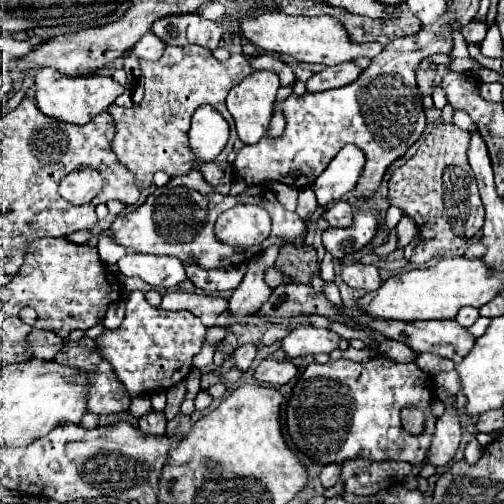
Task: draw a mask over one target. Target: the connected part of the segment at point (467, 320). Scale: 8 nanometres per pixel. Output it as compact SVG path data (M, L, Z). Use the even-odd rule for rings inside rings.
M462 308L458 314L456 314L456 322L464 328L470 328L474 322L478 320L478 308Z

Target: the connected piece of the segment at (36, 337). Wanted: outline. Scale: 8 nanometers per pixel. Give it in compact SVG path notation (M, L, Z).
M36 330L30 332L30 346L34 352L34 358L52 360L64 346L64 340L60 336L54 336L54 332L42 332Z

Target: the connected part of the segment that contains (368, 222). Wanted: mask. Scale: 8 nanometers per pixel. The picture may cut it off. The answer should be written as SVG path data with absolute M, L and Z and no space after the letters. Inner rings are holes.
M354 210L354 224L350 228L346 230L328 228L322 234L326 252L330 252L332 258L344 258L346 254L358 252L372 240L372 236L378 230L378 222L380 222L378 212Z

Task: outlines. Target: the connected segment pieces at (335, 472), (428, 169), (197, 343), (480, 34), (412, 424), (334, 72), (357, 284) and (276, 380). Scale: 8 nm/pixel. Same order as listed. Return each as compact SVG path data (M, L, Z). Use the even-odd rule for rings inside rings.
M326 464L326 466L322 468L322 474L320 474L322 486L324 486L324 488L332 488L332 486L338 482L340 472L342 472L342 464Z
M438 122L422 140L414 158L398 168L388 186L388 202L412 218L420 230L420 242L412 252L410 264L416 268L450 250L458 250L478 234L484 224L484 206L478 194L474 172L466 160L470 134L454 124Z
M142 290L128 292L126 316L118 330L104 330L102 336L96 338L104 360L114 366L116 376L126 386L126 390L136 396L154 394L156 390L168 390L182 382L192 370L192 358L200 352L206 336L206 326L194 314L166 312L162 308L154 308L146 302Z
M474 20L470 26L462 28L462 34L468 44L480 44L486 36L486 24L482 20Z
M408 406L408 408L402 408L402 428L412 434L412 436L418 436L424 432L424 414L420 408L416 406Z
M344 62L336 66L328 66L322 72L314 74L308 82L306 88L308 92L320 92L320 90L332 90L332 88L342 88L346 84L352 84L360 76L362 68L356 66L354 62Z
M354 262L354 264L344 266L344 270L342 270L342 280L344 280L344 284L348 284L350 288L366 290L366 292L378 290L380 284L382 284L378 268L376 268L376 266L366 266L366 264L360 264L360 262Z
M264 360L256 372L254 372L254 378L260 380L260 382L266 382L266 384L274 384L274 386L284 386L288 384L294 376L298 374L298 368L292 360Z

